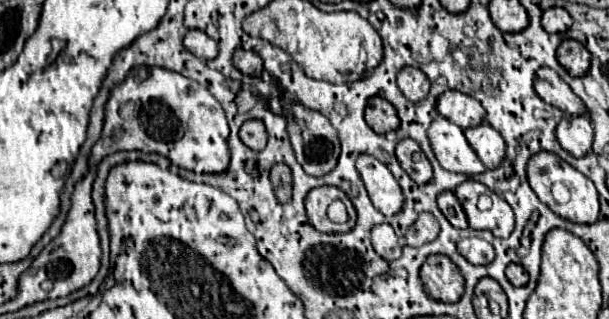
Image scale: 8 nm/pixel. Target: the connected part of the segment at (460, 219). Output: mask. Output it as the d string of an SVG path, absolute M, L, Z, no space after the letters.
M444 191L438 195L438 207L444 213L444 217L456 227L456 229L466 229L468 221L466 221L466 213L460 205L460 201L456 199L456 195L452 191Z

